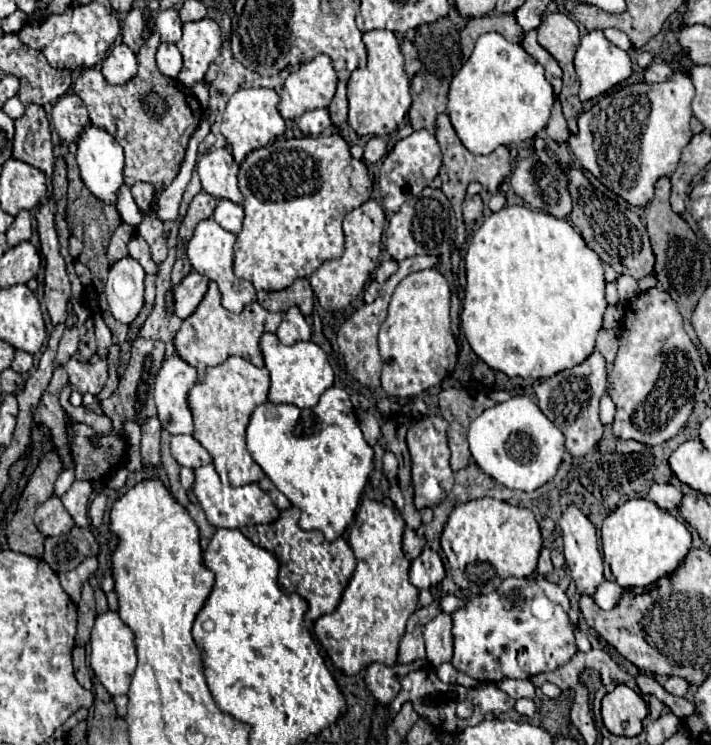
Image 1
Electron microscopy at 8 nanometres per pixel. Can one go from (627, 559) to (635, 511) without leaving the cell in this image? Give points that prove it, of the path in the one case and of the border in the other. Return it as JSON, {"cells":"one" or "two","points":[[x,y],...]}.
{"cells":"one","points":[[634,555]]}

